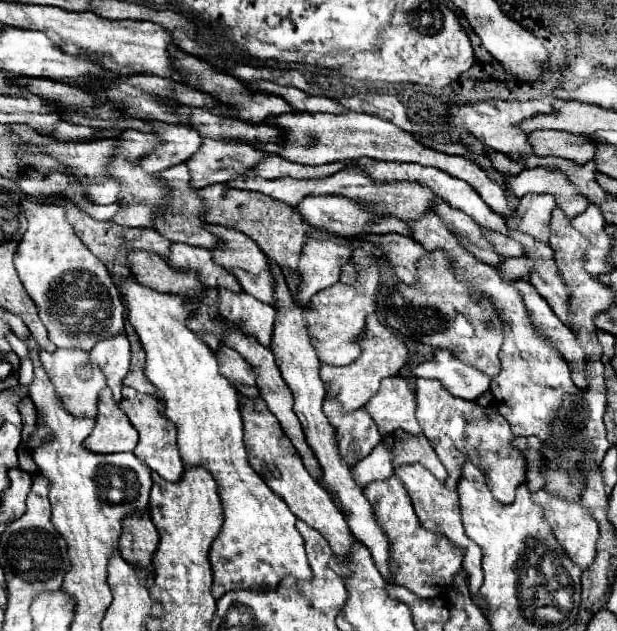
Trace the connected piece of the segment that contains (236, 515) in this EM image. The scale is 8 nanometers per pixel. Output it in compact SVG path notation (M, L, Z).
M132 274L126 278L118 278L118 276L112 276L112 278L118 292L124 298L126 320L132 324L146 352L144 374L156 386L160 398L164 400L166 418L170 418L178 428L178 448L180 448L182 462L186 466L208 468L218 484L218 496L224 510L224 524L210 548L210 564L214 572L212 596L220 598L222 594L230 590L246 590L246 588L256 590L262 586L274 588L278 580L288 574L296 578L308 578L310 566L304 552L304 540L300 538L294 526L298 518L292 516L292 512L288 512L288 506L280 500L280 496L276 496L248 464L248 452L246 452L244 432L242 432L244 424L242 424L242 416L238 408L238 392L232 386L232 382L220 374L218 360L214 352L208 348L208 344L196 332L188 328L188 320L196 314L198 306L182 296L164 294L164 292L146 288L138 284Z

